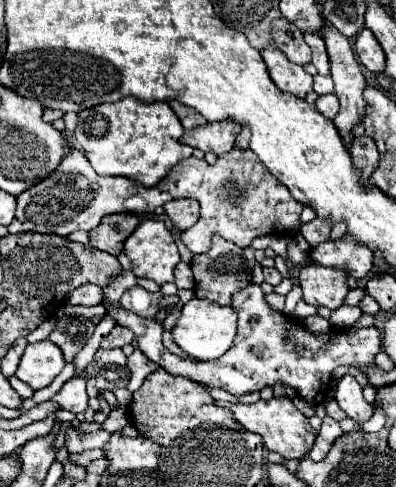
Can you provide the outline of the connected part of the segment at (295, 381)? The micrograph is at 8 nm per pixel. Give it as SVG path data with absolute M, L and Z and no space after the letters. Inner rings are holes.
M258 284L248 286L234 294L232 308L238 314L238 338L234 346L218 360L198 362L198 360L184 360L172 354L162 344L162 322L156 318L140 318L134 312L124 310L122 306L108 306L106 316L114 318L118 326L130 328L136 334L136 346L154 362L158 362L164 370L174 376L184 376L194 382L204 382L214 388L224 388L226 392L240 396L246 392L262 390L264 386L274 386L274 382L282 382L284 386L292 386L300 398L308 404L318 406L324 404L328 394L328 380L334 368L338 366L356 366L366 368L374 362L374 354L380 350L380 332L372 328L350 330L350 328L334 328L332 334L310 334L304 330L294 318L288 318L270 308L266 302L264 292ZM332 342L332 344L330 344Z

